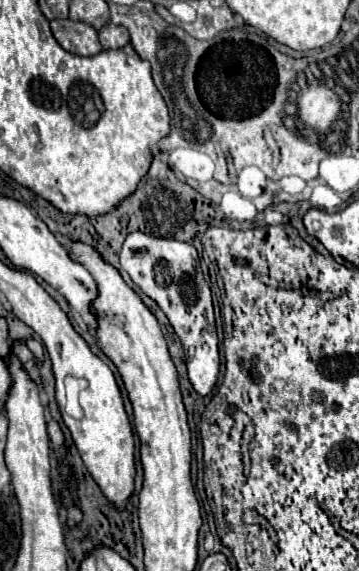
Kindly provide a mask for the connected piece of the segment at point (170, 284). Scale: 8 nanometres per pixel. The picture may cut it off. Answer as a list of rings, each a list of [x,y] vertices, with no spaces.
[[[133,232],[123,242],[121,266],[169,318],[185,350],[189,382],[193,384],[195,392],[207,396],[213,390],[219,374],[219,338],[215,332],[211,290],[203,278],[195,246],[175,238],[153,238],[143,232]]]

